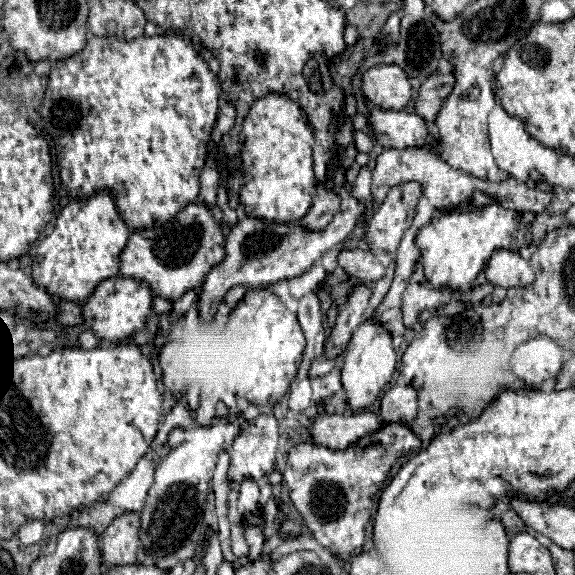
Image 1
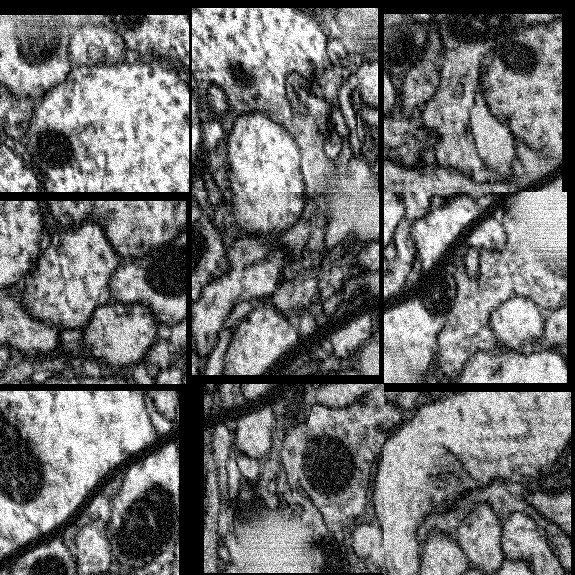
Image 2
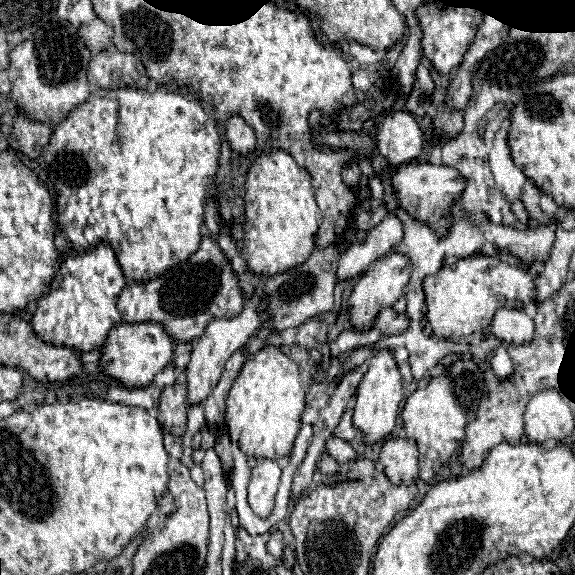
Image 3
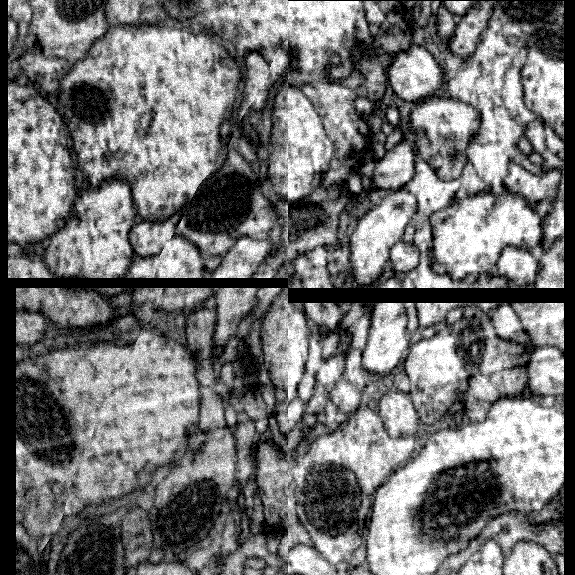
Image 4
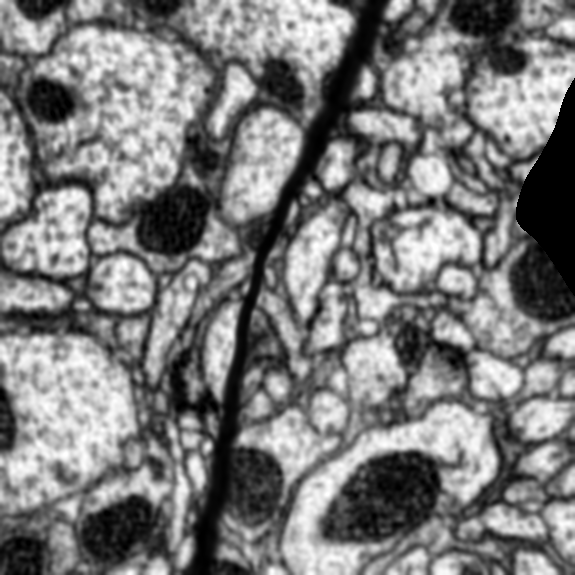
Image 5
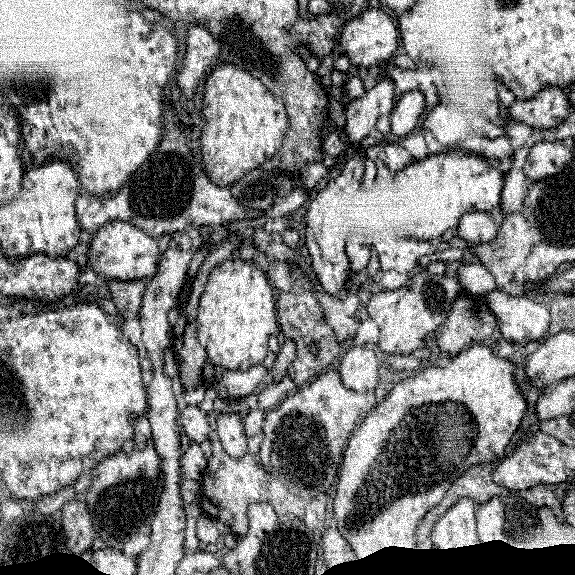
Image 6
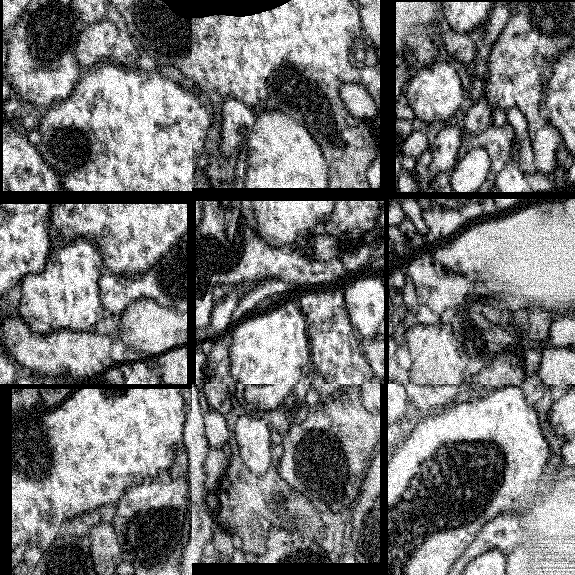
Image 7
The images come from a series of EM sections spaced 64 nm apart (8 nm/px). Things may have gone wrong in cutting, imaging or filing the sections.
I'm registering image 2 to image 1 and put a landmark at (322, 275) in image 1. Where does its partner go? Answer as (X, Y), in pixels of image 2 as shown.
(321, 285)

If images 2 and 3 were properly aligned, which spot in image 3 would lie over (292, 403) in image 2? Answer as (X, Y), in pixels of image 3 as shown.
(302, 471)

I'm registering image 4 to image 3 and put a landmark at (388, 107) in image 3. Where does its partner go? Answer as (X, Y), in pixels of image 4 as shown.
(399, 41)

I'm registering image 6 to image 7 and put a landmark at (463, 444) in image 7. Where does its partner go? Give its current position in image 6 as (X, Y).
(430, 407)

